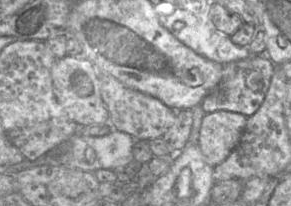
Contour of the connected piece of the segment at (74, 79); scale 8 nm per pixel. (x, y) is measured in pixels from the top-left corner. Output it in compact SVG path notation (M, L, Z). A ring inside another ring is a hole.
M66 56L56 60L51 75L54 95L70 120L80 125L109 125L109 114L100 94L98 71L90 61Z

